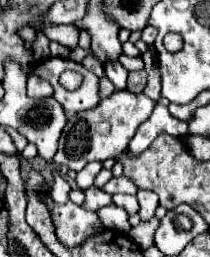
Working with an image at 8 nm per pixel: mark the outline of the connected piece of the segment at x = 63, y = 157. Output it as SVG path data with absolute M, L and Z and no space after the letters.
M115 91L91 111L79 111L75 115L69 115L67 127L63 129L63 135L59 139L59 151L55 155L57 163L67 165L73 171L81 171L91 159L109 159L115 155L119 157L127 149L137 127L153 113L153 107L155 101L145 95L135 95L131 91Z

